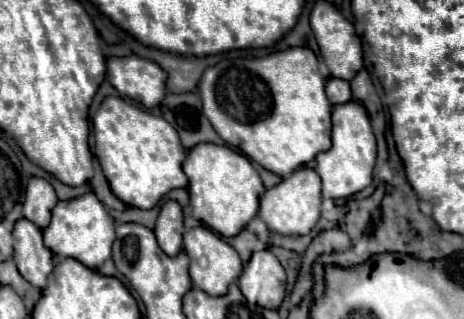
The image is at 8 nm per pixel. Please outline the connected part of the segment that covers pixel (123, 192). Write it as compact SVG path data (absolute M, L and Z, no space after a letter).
M109 96L93 116L93 136L95 156L109 186L127 206L149 210L157 206L169 190L187 186L187 176L181 168L187 152L183 150L175 128L161 116L153 116L119 96Z

